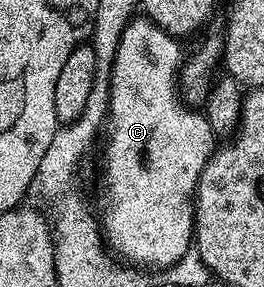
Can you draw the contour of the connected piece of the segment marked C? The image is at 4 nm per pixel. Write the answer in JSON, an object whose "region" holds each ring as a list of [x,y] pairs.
{"region":[[[148,17],[132,18],[126,28],[123,29],[122,39],[119,41],[119,49],[115,53],[111,81],[109,82],[109,118],[107,120],[109,140],[105,143],[105,208],[101,211],[99,227],[103,232],[104,238],[106,235],[109,238],[110,245],[122,255],[122,257],[120,256],[121,259],[141,269],[146,269],[145,267],[168,269],[176,265],[182,257],[190,254],[191,248],[195,243],[195,192],[197,190],[197,182],[207,165],[207,161],[213,156],[215,150],[215,136],[211,125],[206,121],[204,114],[200,110],[186,104],[179,90],[179,76],[181,74],[183,54],[181,55],[181,47],[177,43],[180,42],[174,36],[168,35],[152,19]]]}

